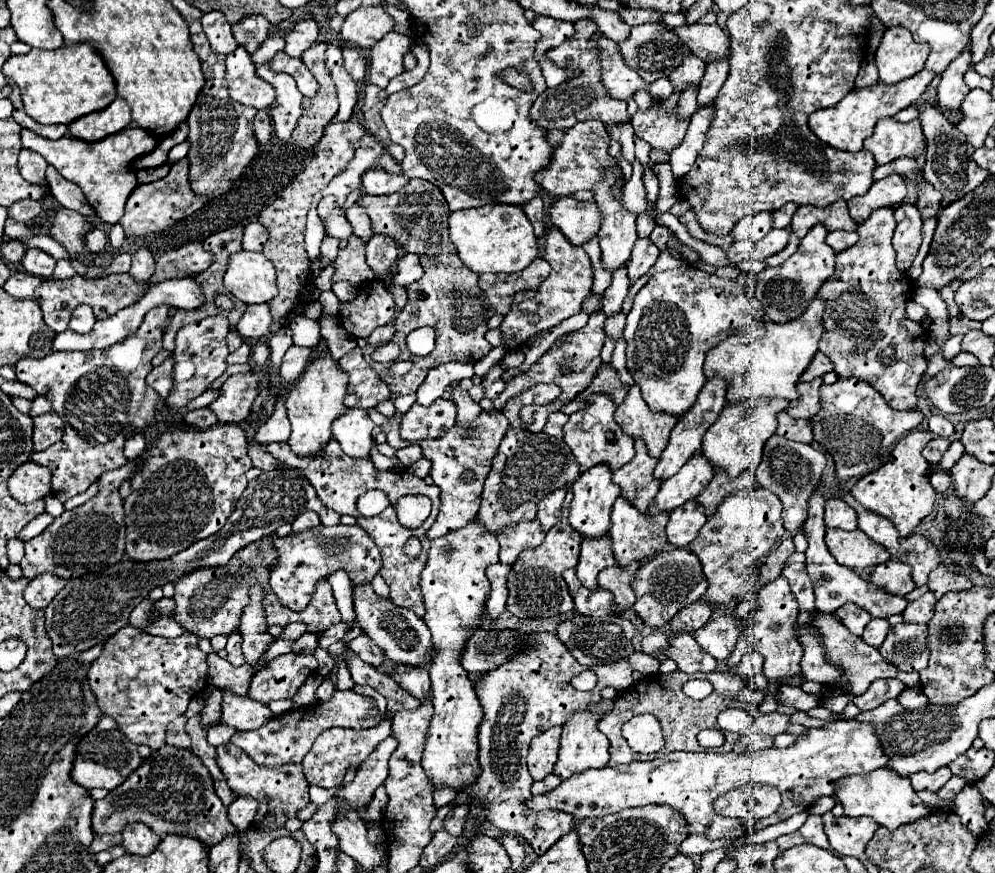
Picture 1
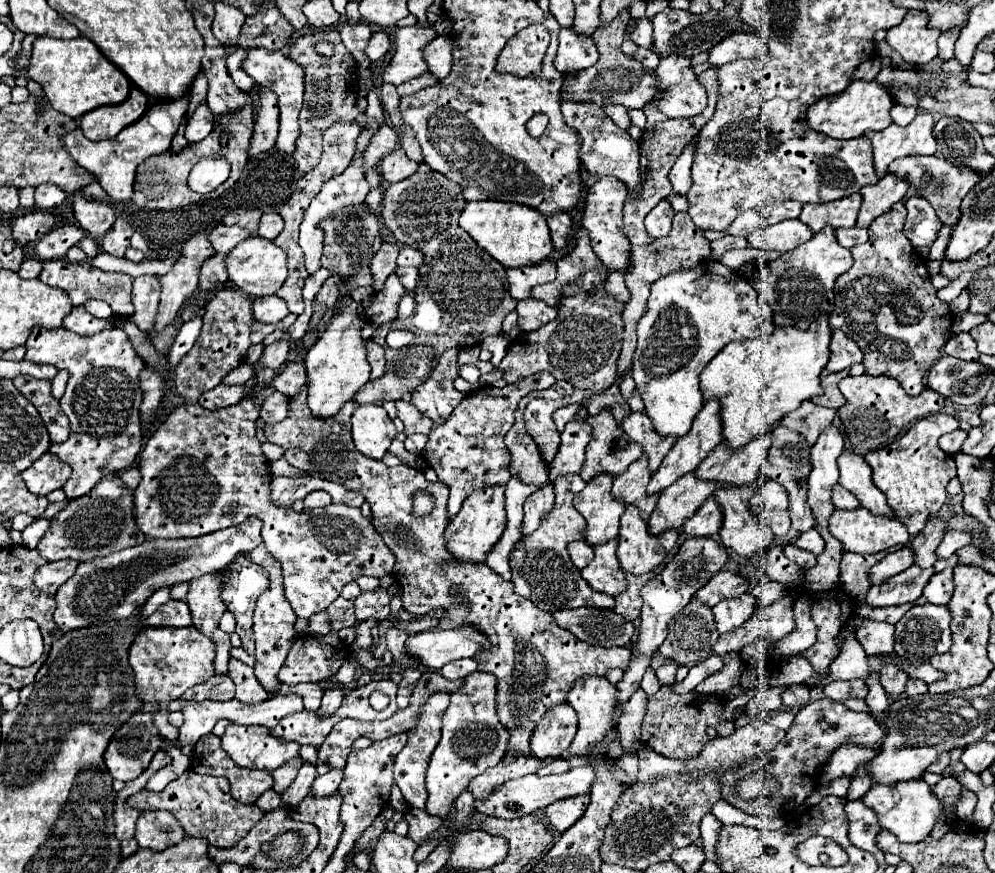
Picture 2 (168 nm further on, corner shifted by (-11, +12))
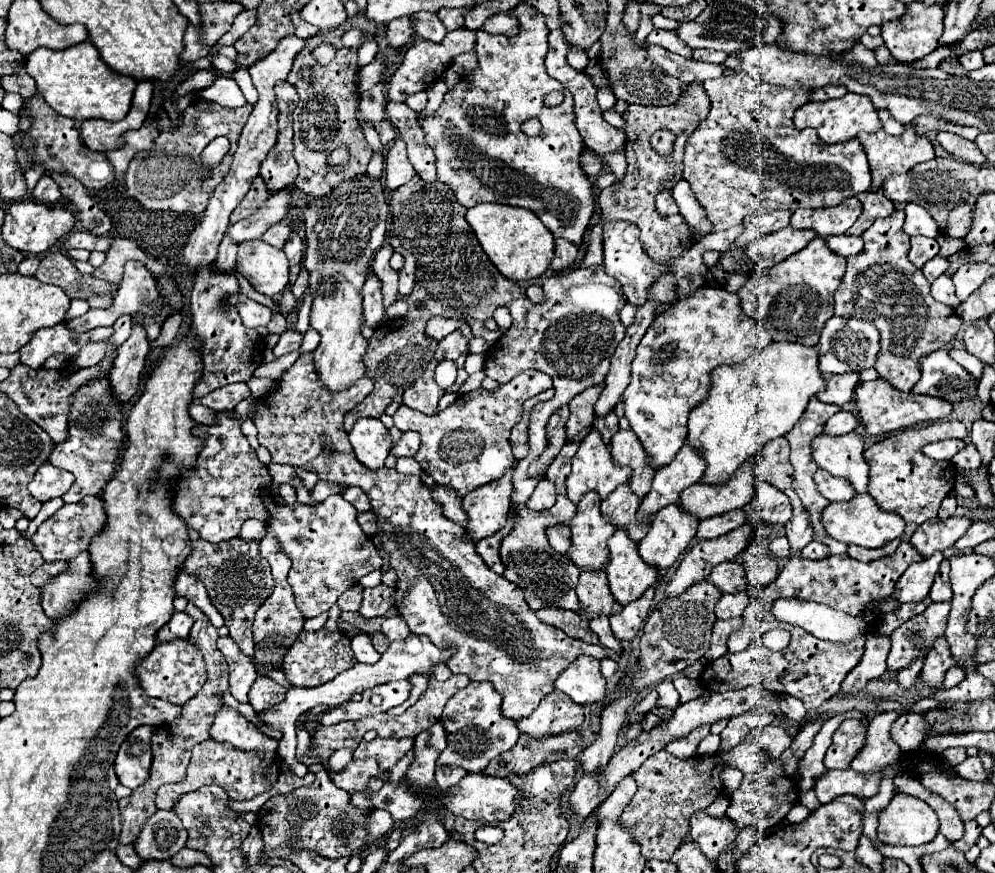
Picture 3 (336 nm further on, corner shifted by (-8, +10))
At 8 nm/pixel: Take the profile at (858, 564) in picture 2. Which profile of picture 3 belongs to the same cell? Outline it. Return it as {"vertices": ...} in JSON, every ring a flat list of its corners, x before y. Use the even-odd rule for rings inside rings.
{"vertices":[[894,540,892,544,884,546,884,548,876,548,876,550,868,550,868,548,856,548,854,544,848,546,848,556,854,558,854,560,860,560,860,562,872,562,876,558,882,558,882,556,888,556,892,554,896,548,898,548,900,540]]}

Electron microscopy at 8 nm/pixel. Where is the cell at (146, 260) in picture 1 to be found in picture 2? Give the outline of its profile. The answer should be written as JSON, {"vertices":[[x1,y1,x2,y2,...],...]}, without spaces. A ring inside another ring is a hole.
{"vertices":[[139,276,133,280,135,314,131,316,131,320,145,334,153,330,157,306,159,306,159,292,161,292,161,286,157,276]]}

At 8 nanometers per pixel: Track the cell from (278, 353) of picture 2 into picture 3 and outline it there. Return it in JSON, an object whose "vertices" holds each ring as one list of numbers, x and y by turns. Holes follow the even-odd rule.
{"vertices":[[286,330,282,336,280,336,280,340,278,340,278,344,274,346,274,356,284,356,284,354,288,354,288,352,294,352,296,348,300,348,300,340,302,340,302,334,300,332,296,332,296,330]]}

